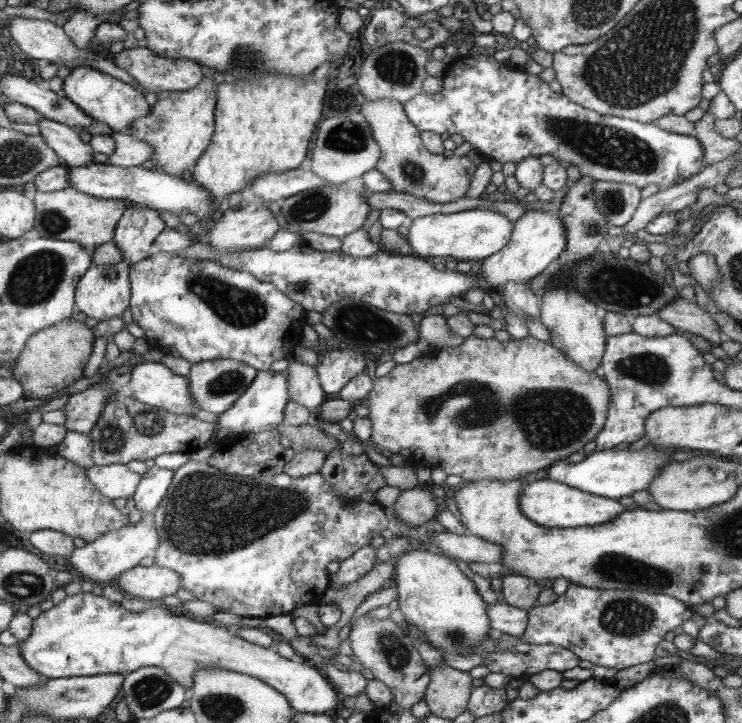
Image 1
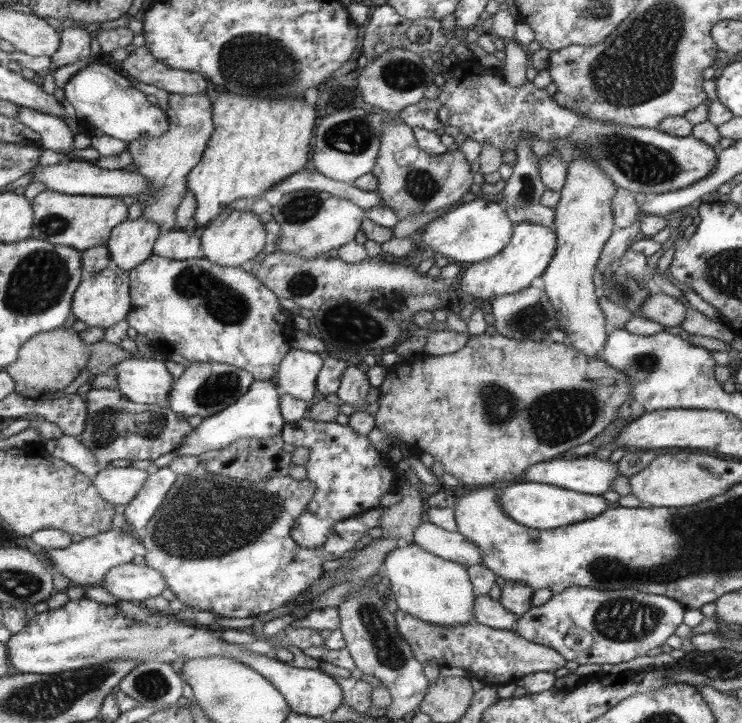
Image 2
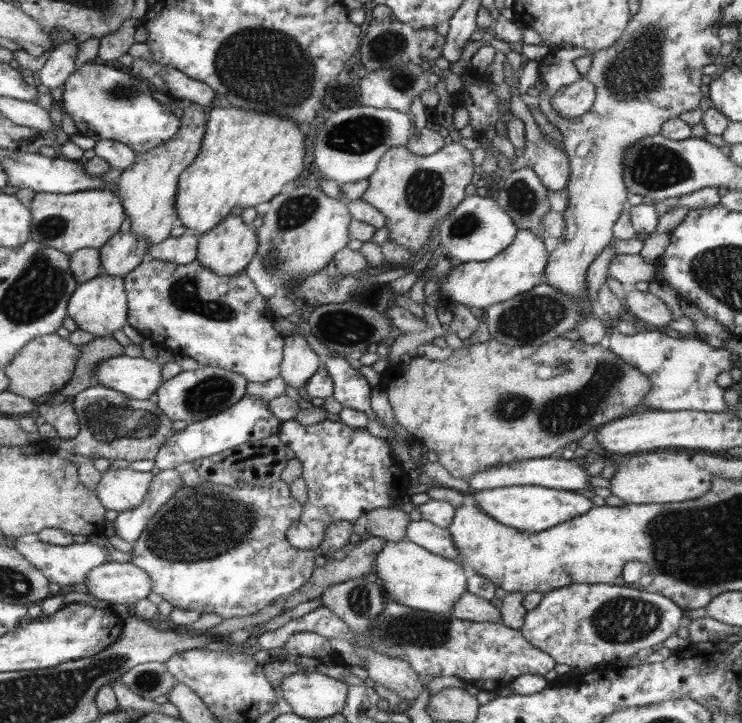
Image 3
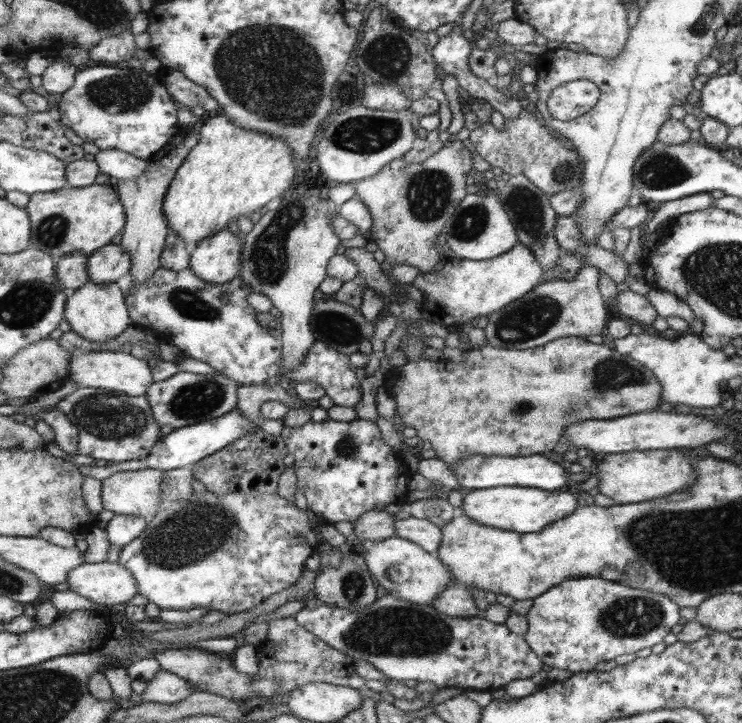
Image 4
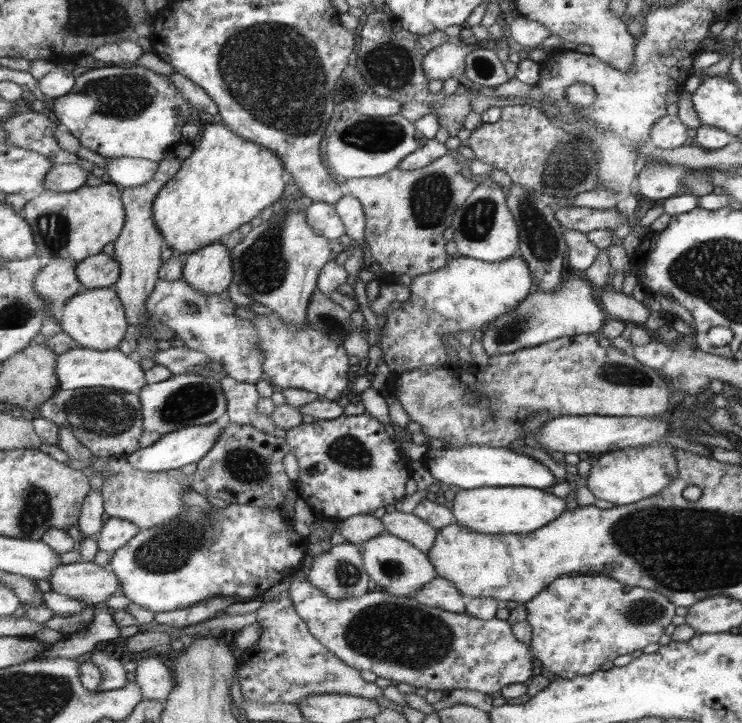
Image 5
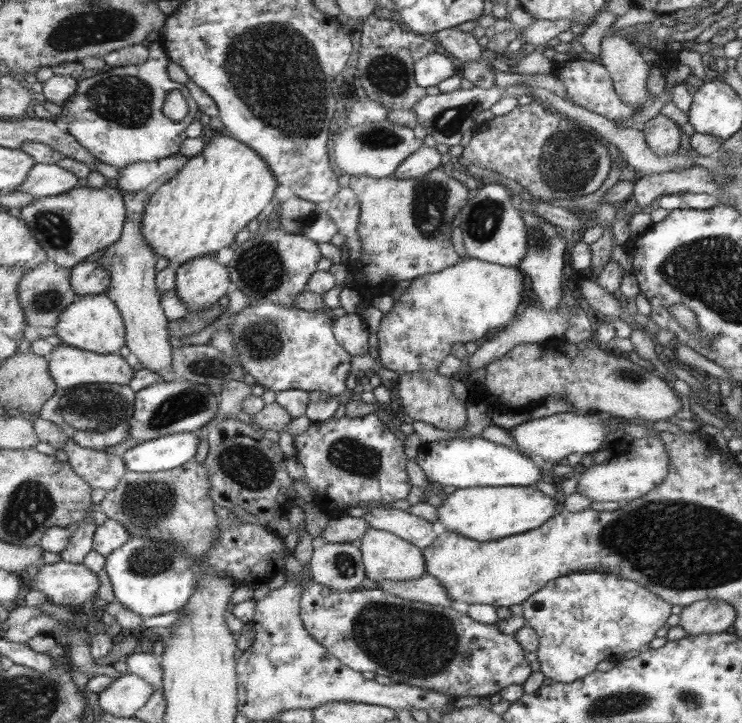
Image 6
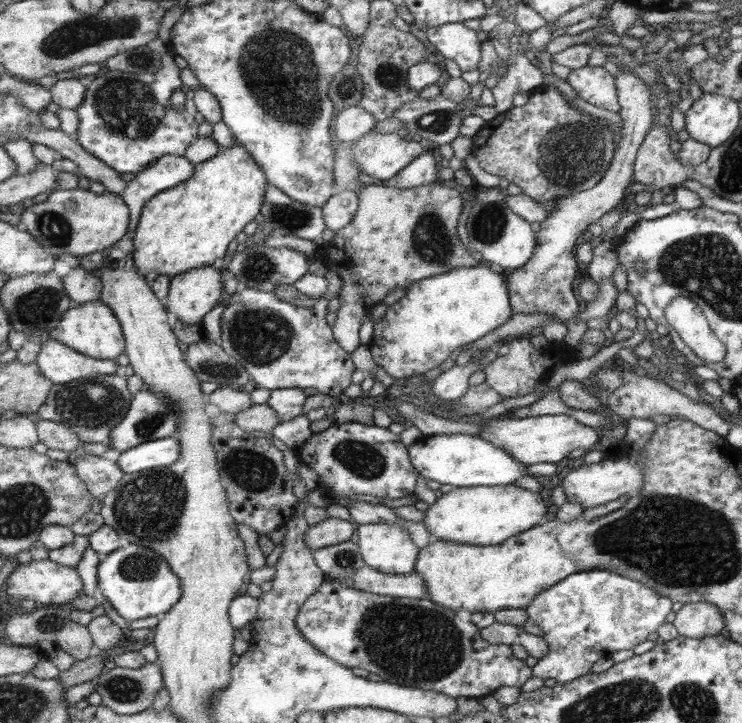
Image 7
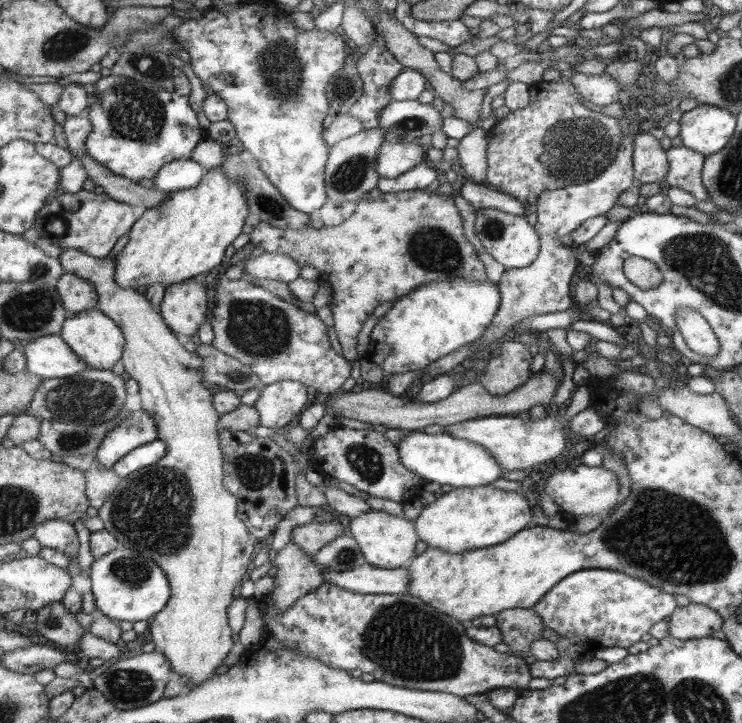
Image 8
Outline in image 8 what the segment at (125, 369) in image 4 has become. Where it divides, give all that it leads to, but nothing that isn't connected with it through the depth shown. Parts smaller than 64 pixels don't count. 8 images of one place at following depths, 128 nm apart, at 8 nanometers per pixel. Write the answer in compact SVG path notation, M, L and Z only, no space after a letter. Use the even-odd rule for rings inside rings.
M59 334L39 336L21 346L26 357L27 372L43 380L76 375L89 368Z

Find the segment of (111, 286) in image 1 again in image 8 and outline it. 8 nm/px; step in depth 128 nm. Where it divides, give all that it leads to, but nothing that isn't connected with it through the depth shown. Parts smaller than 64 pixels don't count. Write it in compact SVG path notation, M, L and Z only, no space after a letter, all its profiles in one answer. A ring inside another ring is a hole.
M98 306L76 314L72 313L72 316L63 322L59 335L86 361L90 369L111 370L125 350L123 329Z

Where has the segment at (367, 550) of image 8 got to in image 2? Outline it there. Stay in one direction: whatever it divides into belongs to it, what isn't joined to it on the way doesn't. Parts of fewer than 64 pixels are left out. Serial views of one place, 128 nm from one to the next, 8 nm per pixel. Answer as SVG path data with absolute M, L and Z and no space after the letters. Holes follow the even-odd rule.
M414 542L396 548L384 560L381 576L386 576L396 599L396 606L420 620L443 627L456 627L475 622L476 596L468 570L455 561L427 552Z

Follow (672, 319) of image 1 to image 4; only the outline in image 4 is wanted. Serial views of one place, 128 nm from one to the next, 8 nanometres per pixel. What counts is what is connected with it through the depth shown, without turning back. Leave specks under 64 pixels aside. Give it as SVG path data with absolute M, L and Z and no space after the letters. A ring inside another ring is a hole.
M620 291L611 307L612 315L617 315L626 320L636 321L642 325L652 324L658 317L656 309L650 304L647 296L633 291Z

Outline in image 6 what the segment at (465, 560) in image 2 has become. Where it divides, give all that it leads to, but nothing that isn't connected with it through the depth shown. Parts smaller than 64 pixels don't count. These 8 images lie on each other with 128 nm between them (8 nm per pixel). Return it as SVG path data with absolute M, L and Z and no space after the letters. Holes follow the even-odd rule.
M370 505L362 518L372 528L391 532L422 550L431 546L437 537L433 522L414 516L407 510Z

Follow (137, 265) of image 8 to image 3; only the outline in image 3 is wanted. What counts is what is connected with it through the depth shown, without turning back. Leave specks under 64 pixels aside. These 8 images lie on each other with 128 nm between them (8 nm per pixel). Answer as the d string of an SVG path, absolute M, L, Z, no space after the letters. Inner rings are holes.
M227 104L214 107L208 116L212 116L212 124L208 124L208 136L203 136L204 152L179 176L179 219L198 234L219 227L232 208L252 208L274 199L304 170L304 136L295 120Z

